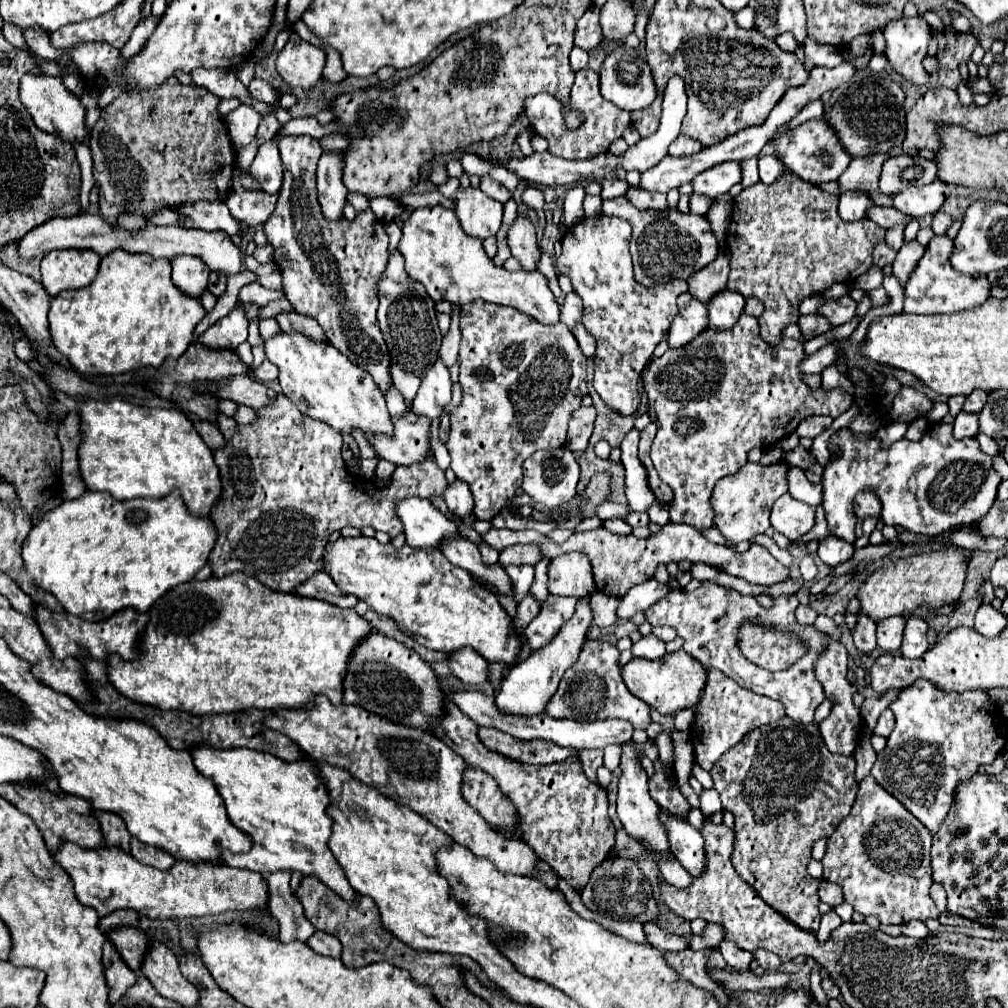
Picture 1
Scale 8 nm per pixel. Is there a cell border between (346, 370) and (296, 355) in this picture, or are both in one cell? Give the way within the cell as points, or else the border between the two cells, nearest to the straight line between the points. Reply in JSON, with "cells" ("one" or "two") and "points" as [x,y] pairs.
{"cells":"one","points":[[302,368]]}

